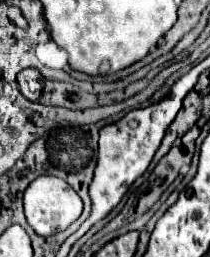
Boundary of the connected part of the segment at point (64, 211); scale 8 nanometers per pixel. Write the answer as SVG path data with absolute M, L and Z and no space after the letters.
M37 177L27 189L25 189L25 217L27 223L33 227L33 231L37 235L55 235L59 231L65 231L73 221L79 219L81 211L83 211L83 201L81 197L67 185L67 181L59 179L59 177Z

